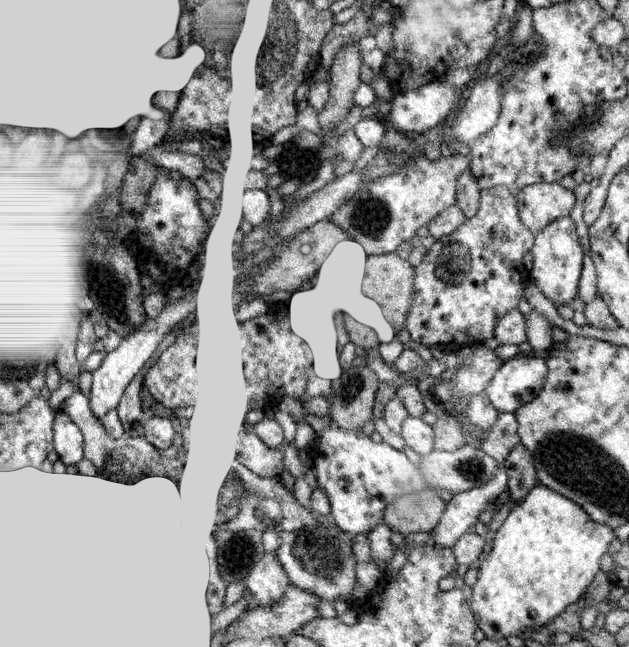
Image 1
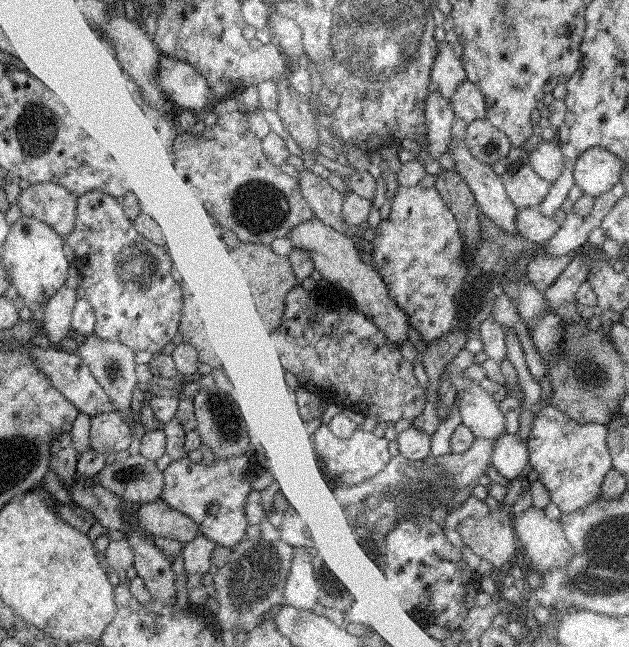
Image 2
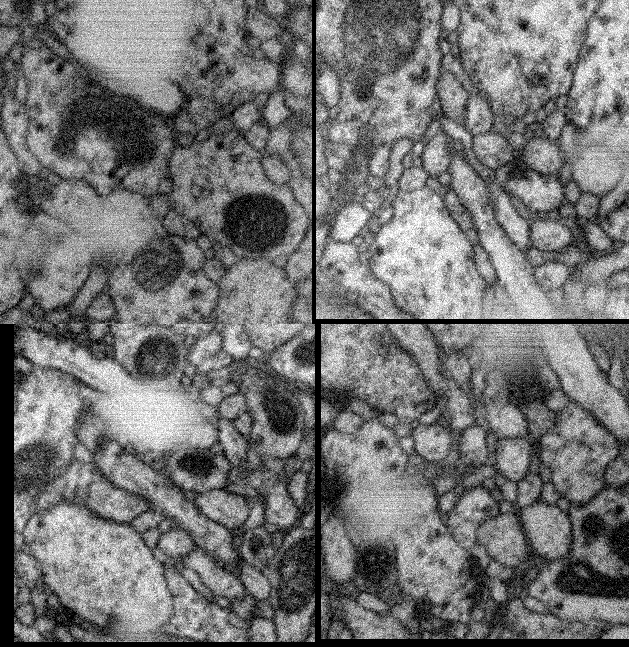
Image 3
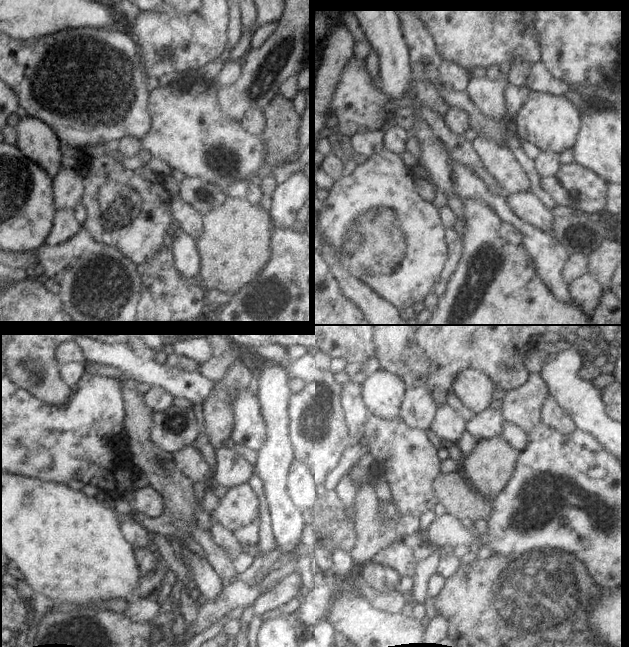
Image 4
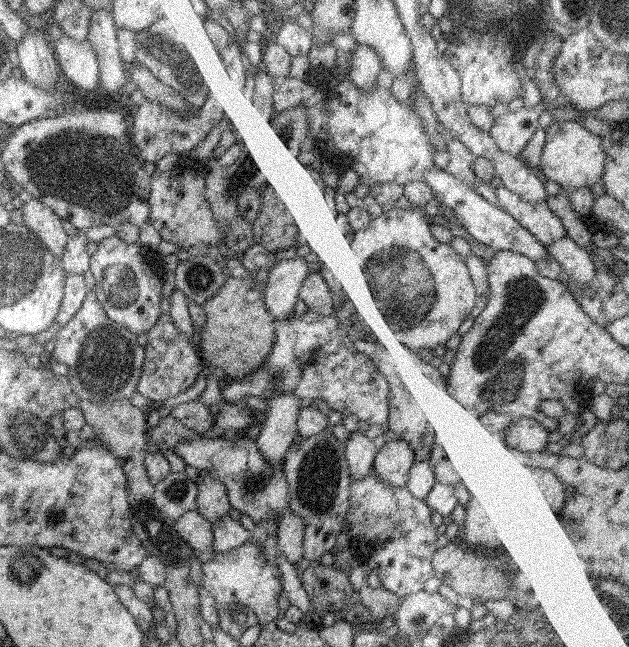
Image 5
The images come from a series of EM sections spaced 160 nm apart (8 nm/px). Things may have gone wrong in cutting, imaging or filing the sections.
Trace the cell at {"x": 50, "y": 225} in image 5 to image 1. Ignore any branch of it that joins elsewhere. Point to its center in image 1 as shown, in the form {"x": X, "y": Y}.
{"x": 537, "y": 205}

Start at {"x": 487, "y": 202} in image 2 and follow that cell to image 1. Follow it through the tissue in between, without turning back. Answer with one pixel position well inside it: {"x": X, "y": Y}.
{"x": 151, "y": 130}

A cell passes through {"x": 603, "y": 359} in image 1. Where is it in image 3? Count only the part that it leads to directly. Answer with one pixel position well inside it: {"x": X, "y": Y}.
{"x": 42, "y": 425}

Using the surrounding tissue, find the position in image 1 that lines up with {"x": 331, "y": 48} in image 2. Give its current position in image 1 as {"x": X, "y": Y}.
{"x": 299, "y": 51}

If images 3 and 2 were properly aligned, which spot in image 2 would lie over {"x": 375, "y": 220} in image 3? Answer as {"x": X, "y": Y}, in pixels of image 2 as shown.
{"x": 369, "y": 216}

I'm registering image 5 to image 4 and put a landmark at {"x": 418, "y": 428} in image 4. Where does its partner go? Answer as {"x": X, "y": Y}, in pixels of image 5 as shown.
{"x": 421, "y": 497}

